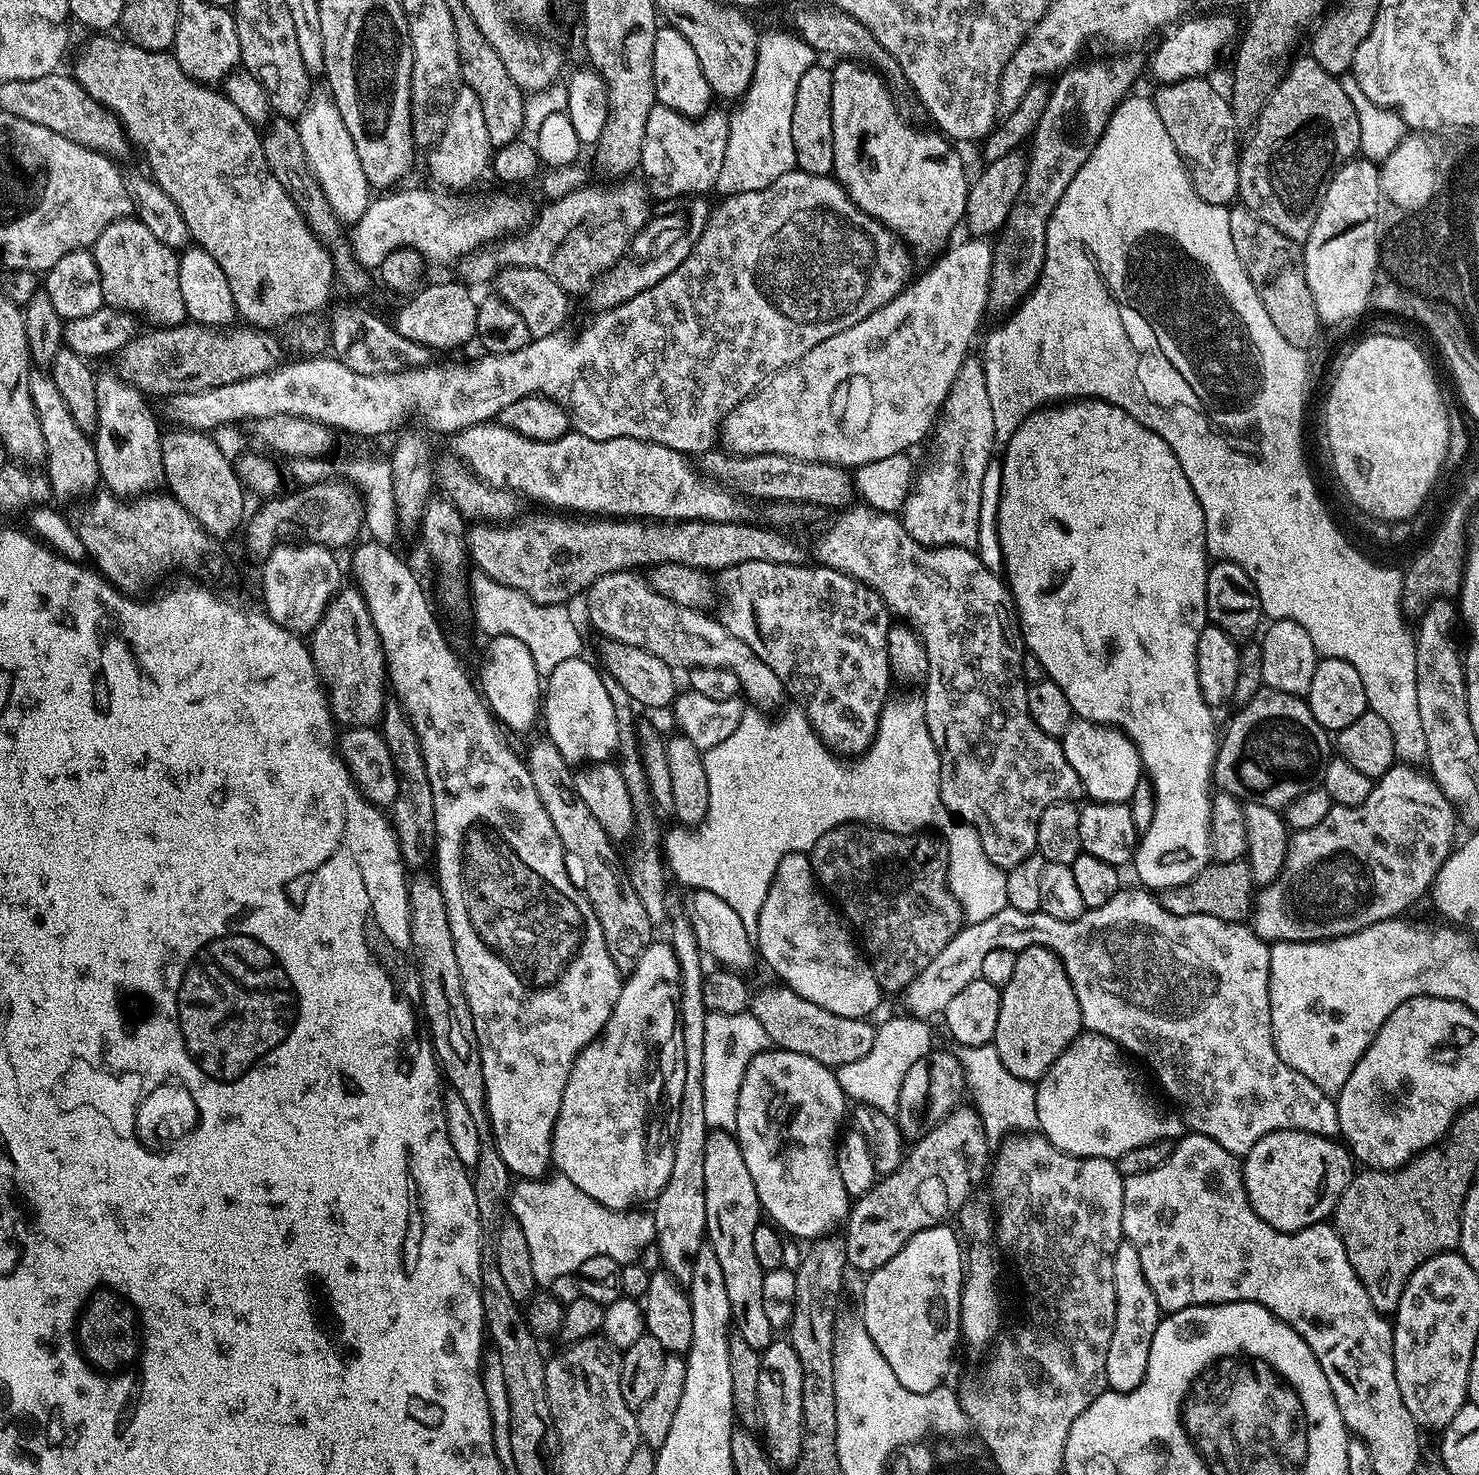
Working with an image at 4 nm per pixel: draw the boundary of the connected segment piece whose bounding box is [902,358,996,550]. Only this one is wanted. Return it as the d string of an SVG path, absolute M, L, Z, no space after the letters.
M965 359L964 365L952 383L945 401L945 412L938 424L940 432L936 438L940 449L936 452L936 468L932 468L920 480L916 493L909 498L902 515L905 530L926 549L930 548L971 548L979 546L979 503L982 497L982 478L984 468L993 457L996 435L994 434L994 416L990 410L990 396L986 390L986 374L979 359Z

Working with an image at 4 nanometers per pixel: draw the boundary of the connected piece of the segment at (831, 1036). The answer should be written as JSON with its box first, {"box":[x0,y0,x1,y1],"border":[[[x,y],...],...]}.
{"box":[750,983,877,1070],"border":[[[773,983],[769,988],[760,988],[757,992],[755,989],[750,996],[750,1014],[762,1026],[769,1045],[794,1054],[806,1054],[806,1058],[814,1058],[814,1062],[822,1062],[833,1070],[846,1066],[846,1062],[858,1062],[858,1058],[870,1054],[877,1029],[875,1023],[871,1024],[871,1019],[839,1017],[800,997],[783,983]]]}

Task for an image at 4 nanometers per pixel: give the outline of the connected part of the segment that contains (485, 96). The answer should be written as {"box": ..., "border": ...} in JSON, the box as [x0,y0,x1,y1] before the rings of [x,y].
{"box":[454,19,525,150],"border":[[[461,19],[454,26],[454,34],[456,35],[458,54],[464,52],[464,56],[468,56],[468,60],[460,61],[460,78],[462,81],[468,76],[467,80],[463,82],[464,84],[472,80],[467,91],[474,94],[480,92],[477,98],[482,106],[482,119],[486,122],[489,145],[497,150],[512,141],[519,141],[524,128],[525,93],[518,85],[512,88],[514,78],[508,80],[510,74],[504,76],[506,66],[500,68],[502,58],[496,60],[498,50],[494,50],[494,46],[490,46],[490,42],[486,42],[486,34],[482,34],[482,30],[478,30],[478,26],[473,24],[472,20]]]}

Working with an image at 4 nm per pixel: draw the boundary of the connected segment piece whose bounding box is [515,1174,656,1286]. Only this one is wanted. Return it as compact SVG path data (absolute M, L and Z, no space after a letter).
M552 1174L547 1177L547 1180L549 1186L552 1187L548 1192L549 1198L552 1199L548 1204L549 1212L544 1212L544 1204L541 1200L544 1194L536 1188L532 1192L533 1200L530 1193L524 1192L521 1194L520 1200L524 1204L529 1203L528 1208L515 1213L516 1220L522 1226L522 1234L526 1234L526 1246L530 1248L530 1266L537 1285L549 1286L554 1282L554 1278L573 1275L582 1266L582 1262L586 1262L586 1258L594 1258L606 1253L610 1258L614 1258L614 1262L623 1266L637 1263L641 1259L640 1255L648 1247L650 1249L653 1247L656 1240L656 1230L655 1218L651 1211L625 1210L623 1212L613 1212L609 1205L594 1202L594 1198L590 1198L586 1192L578 1190L578 1186L574 1186L574 1182L570 1178Z

